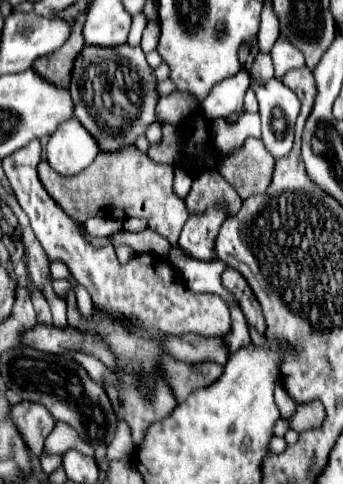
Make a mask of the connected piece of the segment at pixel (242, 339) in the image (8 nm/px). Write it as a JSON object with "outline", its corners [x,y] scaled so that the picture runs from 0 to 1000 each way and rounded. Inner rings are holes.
{"outline":[[[671,628],[671,653],[676,653],[676,682],[665,694],[653,694],[653,707],[665,711],[671,727],[688,727],[694,719],[729,711],[729,694],[723,694],[717,657],[694,632]]]}

